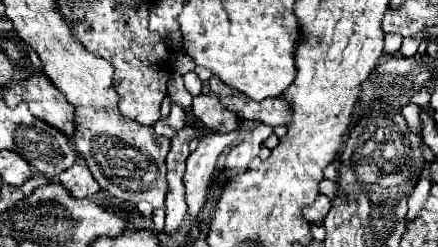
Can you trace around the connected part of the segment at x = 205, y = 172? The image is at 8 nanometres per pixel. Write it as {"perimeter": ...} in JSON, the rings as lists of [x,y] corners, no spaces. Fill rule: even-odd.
{"perimeter":[[[239,127],[231,133],[207,133],[199,139],[197,149],[187,157],[187,169],[183,175],[183,183],[187,189],[187,205],[189,205],[189,213],[197,215],[203,205],[205,205],[205,197],[207,197],[207,189],[211,183],[211,175],[215,171],[215,163],[217,157],[223,153],[225,147],[229,147],[237,135],[239,135]]]}

